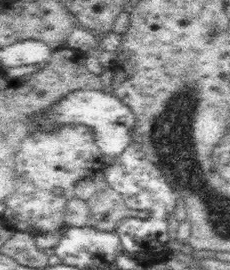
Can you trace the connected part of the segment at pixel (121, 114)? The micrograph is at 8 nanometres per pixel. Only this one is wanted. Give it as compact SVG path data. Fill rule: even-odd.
M77 90L69 93L65 98L55 102L44 110L44 117L36 118L45 126L54 123L69 125L71 123L85 124L91 127L97 146L101 148L105 166L109 166L117 155L120 155L134 142L133 132L136 128L135 114L113 93L97 90Z

